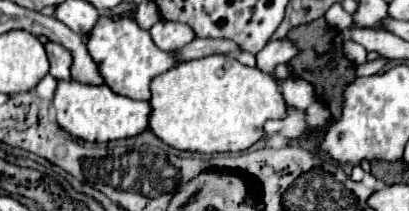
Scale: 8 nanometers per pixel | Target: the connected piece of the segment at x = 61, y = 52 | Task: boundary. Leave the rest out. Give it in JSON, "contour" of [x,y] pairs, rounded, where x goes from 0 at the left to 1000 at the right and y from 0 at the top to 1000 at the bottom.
{"contour":[[[115,204],[110,232],[120,261],[120,299],[125,299],[120,346],[139,374],[174,374],[174,336],[169,336],[174,299],[178,299],[174,242],[144,204]]]}

